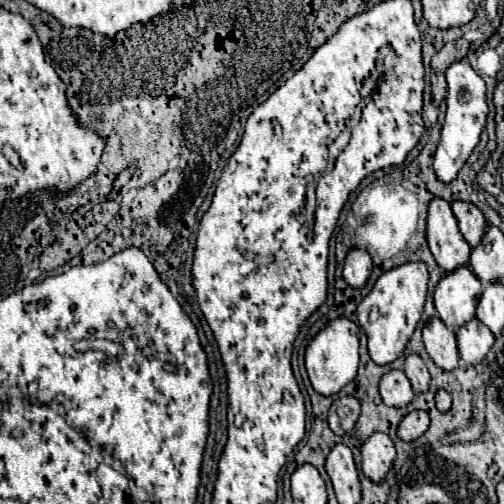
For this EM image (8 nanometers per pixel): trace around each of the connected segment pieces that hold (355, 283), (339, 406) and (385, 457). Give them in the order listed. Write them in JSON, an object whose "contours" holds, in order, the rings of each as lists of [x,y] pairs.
{"contours":[[[[353,247],[353,249],[349,249],[345,263],[343,263],[343,279],[351,287],[363,287],[369,279],[371,267],[373,267],[371,255],[359,247]]],[[[345,395],[345,397],[337,397],[329,409],[329,427],[335,435],[343,435],[345,431],[349,431],[357,417],[359,417],[359,401],[353,395]]],[[[377,431],[375,435],[371,435],[363,441],[361,467],[369,479],[373,479],[373,481],[383,479],[383,475],[393,465],[393,459],[395,459],[395,447],[387,433]]]]}

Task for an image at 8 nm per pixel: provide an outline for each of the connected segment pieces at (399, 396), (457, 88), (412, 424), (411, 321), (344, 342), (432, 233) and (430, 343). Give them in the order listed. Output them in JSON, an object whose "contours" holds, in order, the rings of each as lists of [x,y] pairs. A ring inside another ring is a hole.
{"contours":[[[[391,369],[383,375],[383,379],[379,381],[379,395],[383,403],[391,407],[403,407],[413,399],[411,383],[401,369]]],[[[457,61],[447,69],[447,83],[449,83],[449,91],[447,91],[447,99],[445,99],[447,115],[445,115],[441,139],[439,139],[439,145],[435,151],[433,167],[441,181],[451,183],[455,179],[457,171],[467,161],[467,157],[471,155],[471,151],[475,149],[475,145],[479,143],[479,135],[485,125],[489,107],[485,101],[485,81],[481,79],[481,75],[477,75],[473,71],[473,67],[467,61]]],[[[411,411],[401,419],[401,423],[397,427],[397,435],[403,441],[413,441],[419,435],[423,435],[427,431],[427,427],[429,427],[429,415],[425,411]]],[[[403,263],[399,267],[385,271],[375,281],[369,295],[357,305],[357,319],[359,319],[359,325],[367,333],[369,355],[375,363],[379,363],[379,365],[391,363],[405,349],[405,343],[413,335],[417,321],[421,317],[421,311],[423,311],[423,303],[425,303],[425,295],[427,295],[427,281],[429,281],[429,275],[427,275],[427,267],[423,263]],[[371,305],[379,307],[377,321],[367,319]]],[[[337,317],[329,321],[307,345],[305,369],[313,389],[321,395],[337,393],[345,383],[349,383],[357,375],[357,365],[359,365],[359,327],[347,317]]],[[[433,197],[429,201],[427,243],[435,261],[445,271],[453,271],[459,265],[469,265],[471,247],[459,233],[449,201],[441,197]]],[[[431,317],[423,327],[423,345],[429,357],[445,371],[451,371],[459,363],[455,331],[451,331],[439,317]]]]}

